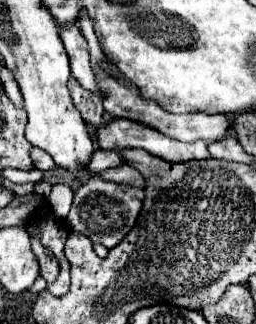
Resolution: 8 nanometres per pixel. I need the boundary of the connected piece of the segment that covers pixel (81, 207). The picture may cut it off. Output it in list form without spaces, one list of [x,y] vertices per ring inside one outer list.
[[[91,176],[89,182],[81,184],[75,190],[73,204],[71,204],[71,210],[69,210],[69,216],[65,222],[71,232],[79,232],[79,234],[91,238],[93,242],[103,244],[105,248],[113,248],[115,244],[119,244],[123,240],[123,234],[127,234],[133,228],[137,214],[141,210],[141,202],[143,202],[141,188],[121,186],[121,184],[105,182],[101,178]]]

